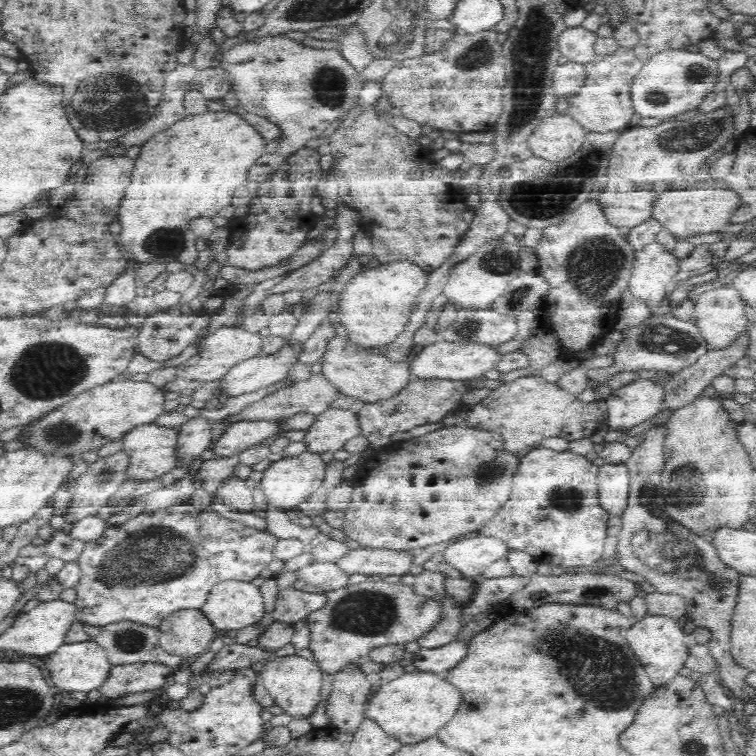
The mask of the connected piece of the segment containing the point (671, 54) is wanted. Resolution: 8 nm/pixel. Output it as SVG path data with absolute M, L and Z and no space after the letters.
M666 49L654 54L644 62L644 66L635 75L634 82L630 84L630 98L635 114L643 118L656 118L668 120L681 113L697 109L704 102L704 98L711 94L717 82L717 62L702 55L700 52L690 52L688 49Z

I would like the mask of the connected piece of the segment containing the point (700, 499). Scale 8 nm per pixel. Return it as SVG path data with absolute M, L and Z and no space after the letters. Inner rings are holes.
M711 387L702 390L690 404L677 408L662 424L664 464L660 472L660 488L665 512L669 518L707 537L718 526L741 527L752 511L752 464L738 437L738 426L722 405L725 396ZM680 500L686 504L680 504Z

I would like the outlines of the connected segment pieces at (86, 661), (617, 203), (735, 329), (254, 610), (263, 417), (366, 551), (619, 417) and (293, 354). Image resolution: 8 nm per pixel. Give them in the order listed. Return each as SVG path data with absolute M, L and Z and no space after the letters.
M92 638L84 642L73 642L72 644L58 646L58 648L50 654L50 660L46 662L46 667L49 670L53 684L62 689L62 693L73 693L77 692L77 690L90 693L104 682L107 674L110 674L111 665L111 662L106 656L106 651L95 640L92 641Z
M604 188L597 200L607 222L619 228L633 228L651 219L650 202L656 198L656 192L634 188L628 192L616 192Z
M723 282L709 286L708 289L695 292L693 298L695 306L690 314L712 350L718 350L732 344L738 334L744 332L744 326L748 322L746 303L740 293L729 283Z
M236 580L216 583L200 610L219 633L253 625L265 615L260 589L251 582Z
M321 374L311 375L306 380L294 383L294 386L282 387L281 389L266 395L259 401L246 406L244 409L239 410L230 416L226 416L226 418L230 424L234 424L237 422L255 423L256 421L280 422L290 416L294 416L294 414L298 414L298 412L311 412L312 414L319 415L328 409L329 403L336 399L339 396L339 393L337 388Z
M362 547L349 550L336 560L335 566L346 575L361 574L372 577L380 575L406 575L412 567L414 556L406 551L392 551L387 549L371 549Z
M650 379L613 389L611 394L604 398L609 431L623 432L623 437L627 430L652 418L662 408L662 396L662 386L652 383Z
M286 344L275 353L260 354L238 362L219 379L221 387L217 395L224 401L231 396L254 392L259 388L280 382L298 362L300 352L301 349L292 349Z

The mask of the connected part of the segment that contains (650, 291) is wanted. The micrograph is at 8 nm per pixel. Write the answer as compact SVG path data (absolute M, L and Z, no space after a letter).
M657 242L649 244L634 251L629 291L654 312L664 300L668 283L678 271L678 259L671 252Z

